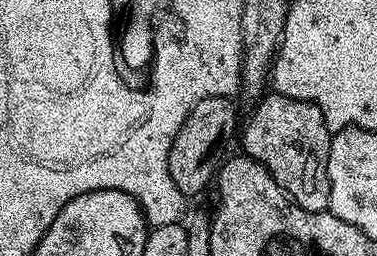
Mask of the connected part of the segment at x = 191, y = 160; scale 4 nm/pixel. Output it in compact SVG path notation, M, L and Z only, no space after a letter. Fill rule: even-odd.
M228 96L204 98L192 106L188 118L184 118L184 126L176 134L172 142L172 150L168 154L168 170L172 182L187 198L198 196L206 188L206 183L215 179L216 173L227 151L226 143L235 139L236 129L240 124L238 112L234 109L235 101Z

